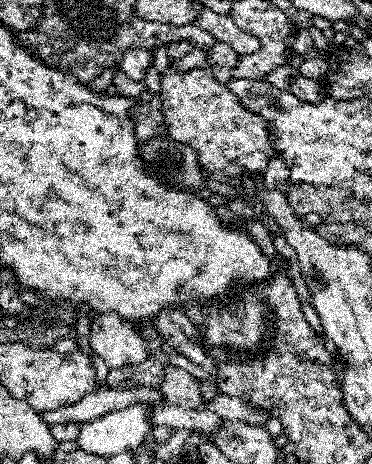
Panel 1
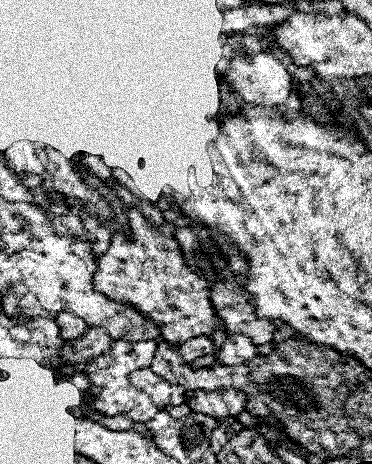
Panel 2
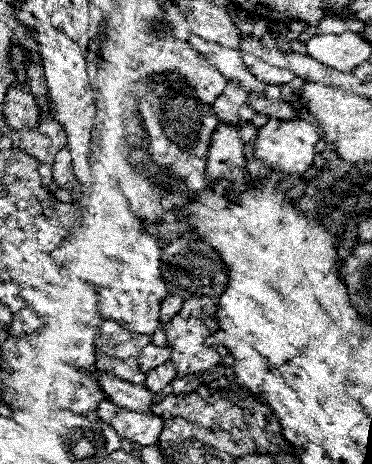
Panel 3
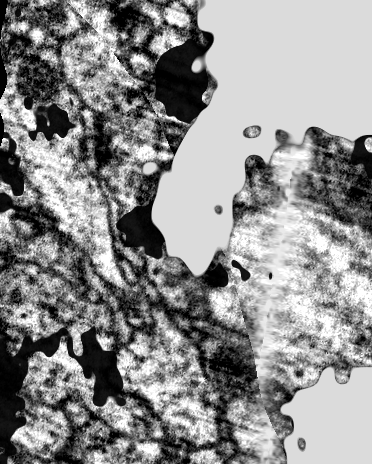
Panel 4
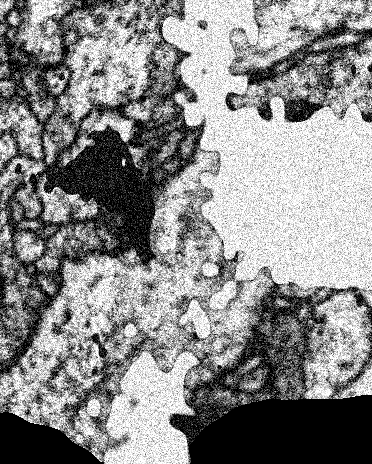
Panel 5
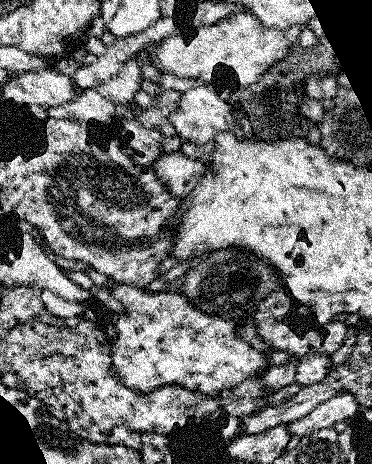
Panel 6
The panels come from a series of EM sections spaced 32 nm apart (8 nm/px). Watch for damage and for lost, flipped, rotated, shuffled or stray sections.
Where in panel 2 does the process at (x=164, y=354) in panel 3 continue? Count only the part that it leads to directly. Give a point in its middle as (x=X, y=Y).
(x=193, y=349)

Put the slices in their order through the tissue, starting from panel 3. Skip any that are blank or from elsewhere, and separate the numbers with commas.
3, 6, 4, 2, 5, 1

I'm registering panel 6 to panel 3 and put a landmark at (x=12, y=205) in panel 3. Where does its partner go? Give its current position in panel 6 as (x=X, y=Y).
(x=54, y=363)

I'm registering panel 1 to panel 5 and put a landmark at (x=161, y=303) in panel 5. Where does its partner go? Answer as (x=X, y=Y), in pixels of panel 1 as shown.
(x=84, y=202)

